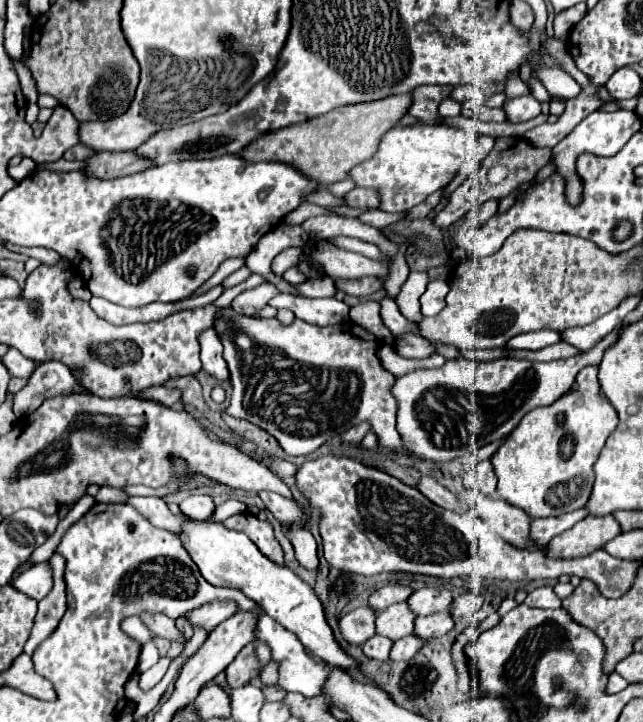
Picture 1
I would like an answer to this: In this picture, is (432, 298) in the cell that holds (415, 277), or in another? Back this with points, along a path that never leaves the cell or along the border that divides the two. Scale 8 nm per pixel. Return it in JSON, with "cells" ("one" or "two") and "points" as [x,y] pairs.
{"cells":"two","points":[[425,317],[421,312],[420,298],[426,291],[429,282]]}

